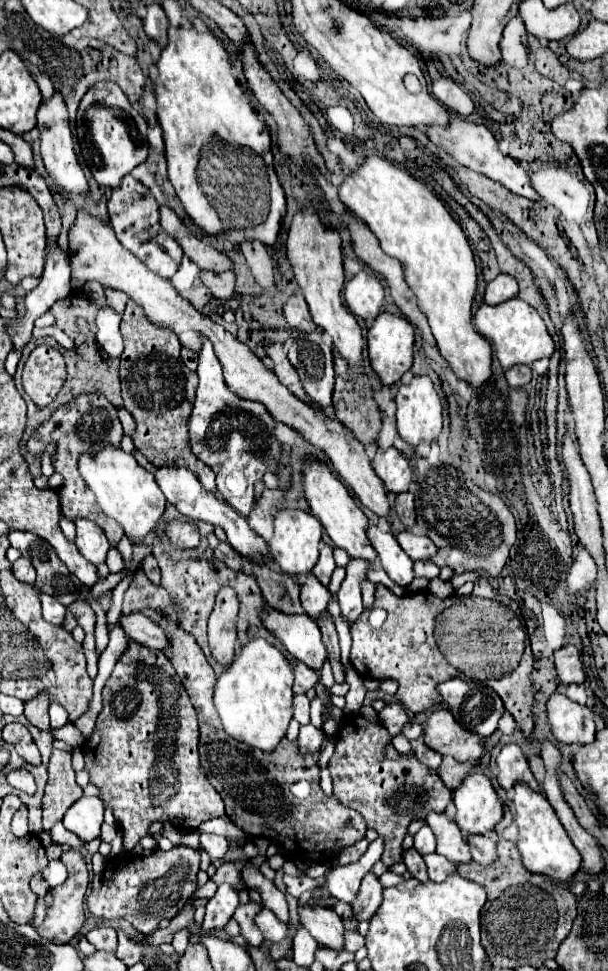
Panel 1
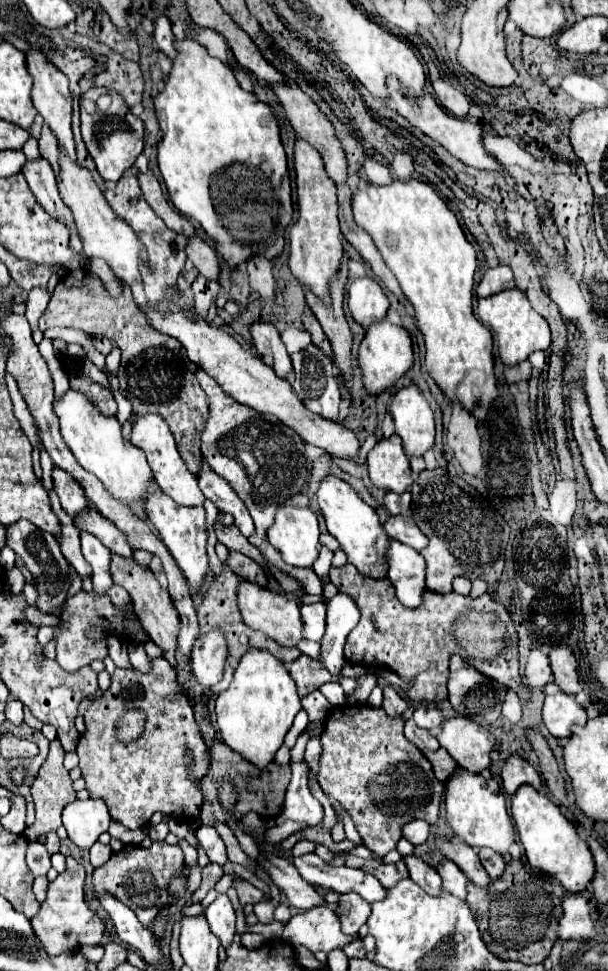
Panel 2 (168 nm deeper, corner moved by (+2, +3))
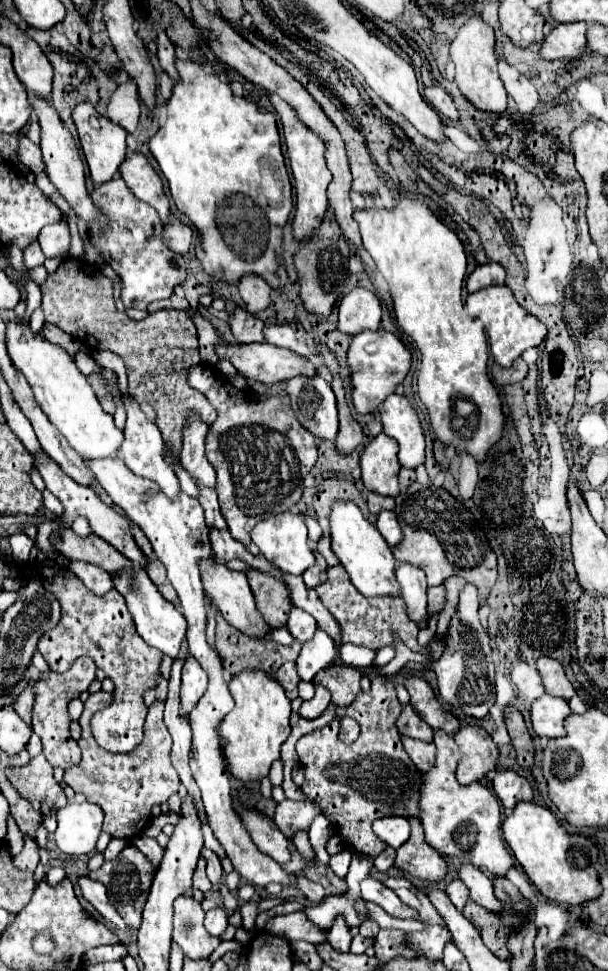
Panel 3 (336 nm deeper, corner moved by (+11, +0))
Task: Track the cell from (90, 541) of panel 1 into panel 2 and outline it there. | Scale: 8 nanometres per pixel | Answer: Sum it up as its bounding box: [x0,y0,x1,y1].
[52,467,88,519]

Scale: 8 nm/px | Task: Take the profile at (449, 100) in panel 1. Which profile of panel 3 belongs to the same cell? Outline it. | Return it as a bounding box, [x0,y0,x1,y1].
[423,86,459,122]

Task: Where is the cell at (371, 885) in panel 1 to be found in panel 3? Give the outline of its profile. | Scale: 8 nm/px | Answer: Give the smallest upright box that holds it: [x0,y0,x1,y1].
[327,916,351,952]

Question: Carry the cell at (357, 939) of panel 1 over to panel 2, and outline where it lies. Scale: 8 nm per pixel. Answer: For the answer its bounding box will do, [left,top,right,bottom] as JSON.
[282,907,358,953]

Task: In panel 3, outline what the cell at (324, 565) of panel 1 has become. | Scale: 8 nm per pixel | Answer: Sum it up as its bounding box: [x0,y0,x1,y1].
[303,552,327,588]

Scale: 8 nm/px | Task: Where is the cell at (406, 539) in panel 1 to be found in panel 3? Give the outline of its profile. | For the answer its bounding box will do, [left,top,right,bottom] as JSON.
[377,510,401,546]

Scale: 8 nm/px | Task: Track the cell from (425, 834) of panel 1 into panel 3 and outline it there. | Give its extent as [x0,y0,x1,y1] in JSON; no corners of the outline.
[373,816,409,850]

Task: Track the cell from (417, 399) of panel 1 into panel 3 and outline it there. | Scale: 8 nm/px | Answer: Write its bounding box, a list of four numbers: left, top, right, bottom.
[381,394,425,468]

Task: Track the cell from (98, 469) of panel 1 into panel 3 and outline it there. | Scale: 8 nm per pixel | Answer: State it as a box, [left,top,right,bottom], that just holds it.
[5,320,123,460]

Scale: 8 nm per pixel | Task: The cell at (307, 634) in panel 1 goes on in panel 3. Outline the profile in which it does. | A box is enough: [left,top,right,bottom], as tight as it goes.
[199,558,271,638]

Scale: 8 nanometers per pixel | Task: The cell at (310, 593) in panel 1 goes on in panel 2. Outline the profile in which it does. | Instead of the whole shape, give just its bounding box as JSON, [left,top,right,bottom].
[300,601,326,643]

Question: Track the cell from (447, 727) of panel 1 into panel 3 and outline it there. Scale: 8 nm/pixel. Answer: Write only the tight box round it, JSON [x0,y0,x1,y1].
[455,726,499,784]

